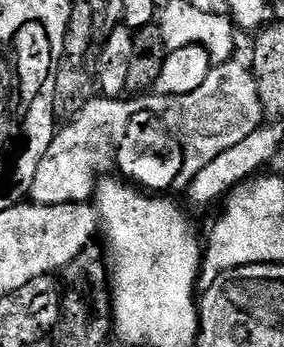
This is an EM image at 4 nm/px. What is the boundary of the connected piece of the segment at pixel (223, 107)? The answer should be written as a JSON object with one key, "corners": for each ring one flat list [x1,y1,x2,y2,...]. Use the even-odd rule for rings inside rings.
{"corners":[[238,60,213,65,212,71,194,88,194,92,185,94,161,94,144,92,139,96,105,98,94,96,78,112,78,116,67,124,61,125,52,138,38,172,30,187,30,198,38,205,60,205,62,202,87,203,96,193,96,184,101,177,104,165,116,157,120,170,129,183,148,192,168,192,168,189,184,177,191,180,206,164,216,156,221,156,228,148,233,148,258,129,265,119,264,106,260,102,260,93,256,78,251,69]]}

